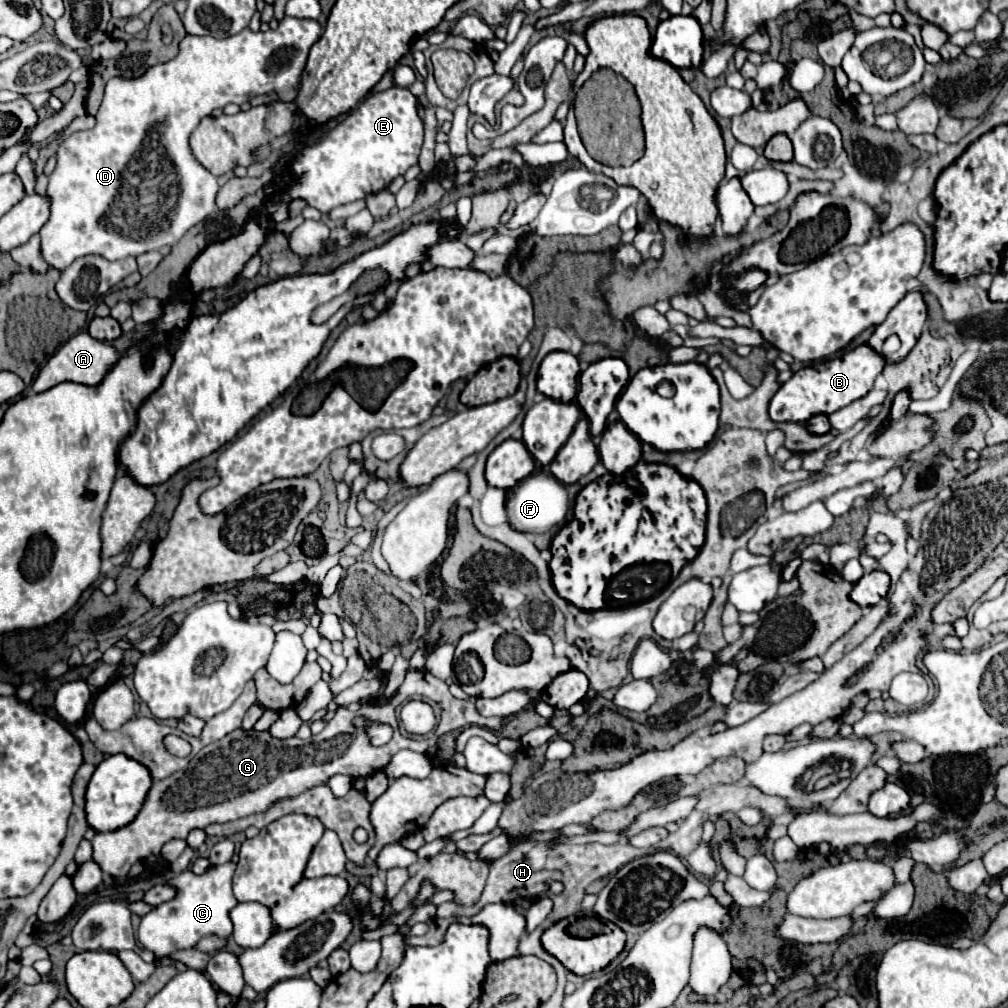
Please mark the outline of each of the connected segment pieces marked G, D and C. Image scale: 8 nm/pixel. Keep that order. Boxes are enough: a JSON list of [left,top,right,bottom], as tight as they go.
[[92,670,502,876],[40,18,322,270],[138,862,238,958]]

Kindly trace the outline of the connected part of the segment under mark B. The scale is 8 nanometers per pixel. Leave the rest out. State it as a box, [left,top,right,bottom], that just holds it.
[768,346,884,424]

